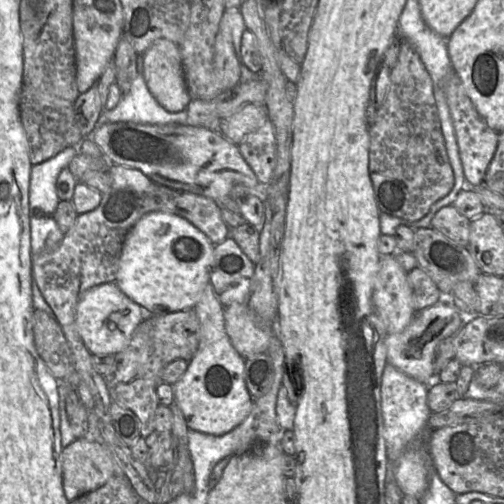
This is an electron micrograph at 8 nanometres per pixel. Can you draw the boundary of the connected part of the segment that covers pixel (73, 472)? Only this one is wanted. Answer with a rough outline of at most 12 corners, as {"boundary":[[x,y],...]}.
{"boundary":[[90,437],[61,452],[72,501],[118,472],[112,453]]}

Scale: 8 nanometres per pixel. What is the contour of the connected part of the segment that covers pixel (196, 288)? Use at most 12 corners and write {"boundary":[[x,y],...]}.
{"boundary":[[147,213],[115,283],[148,316],[193,309],[213,249],[186,219]]}

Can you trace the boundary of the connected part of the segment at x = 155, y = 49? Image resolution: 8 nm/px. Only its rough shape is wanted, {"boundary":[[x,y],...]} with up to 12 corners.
{"boundary":[[155,40],[143,77],[163,108],[179,112],[192,98],[179,45]]}

